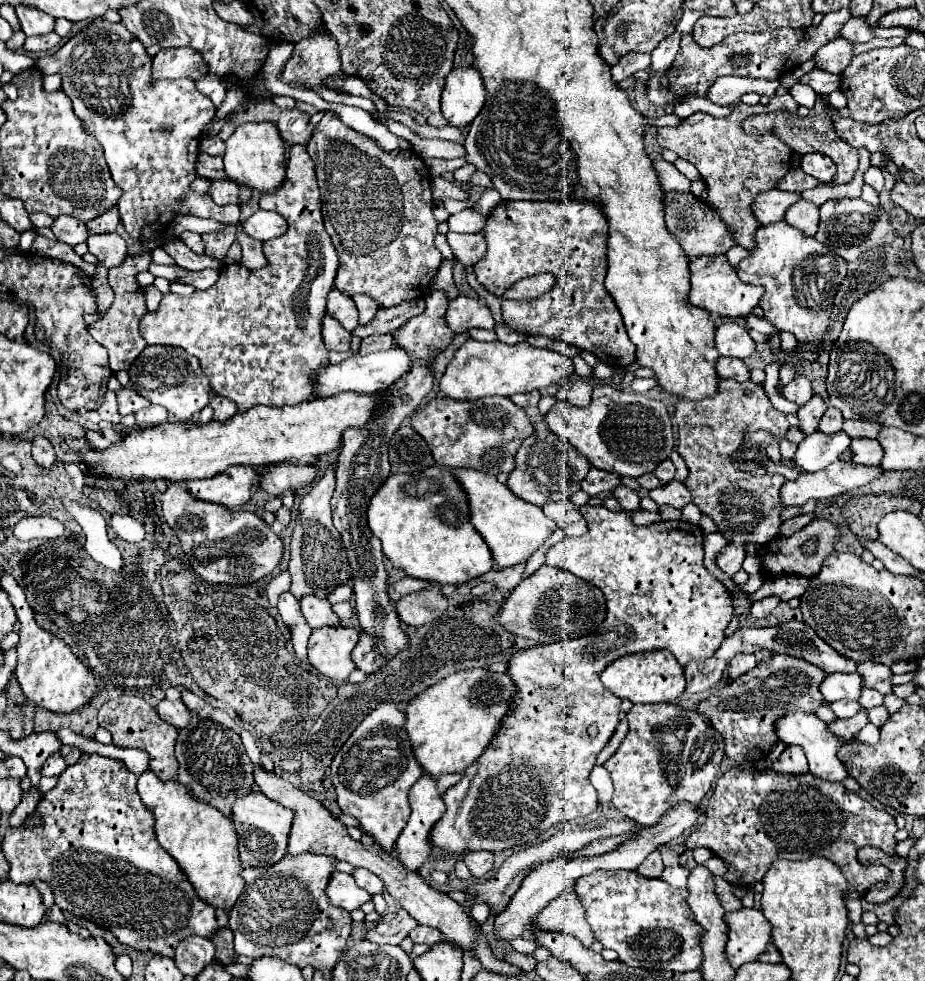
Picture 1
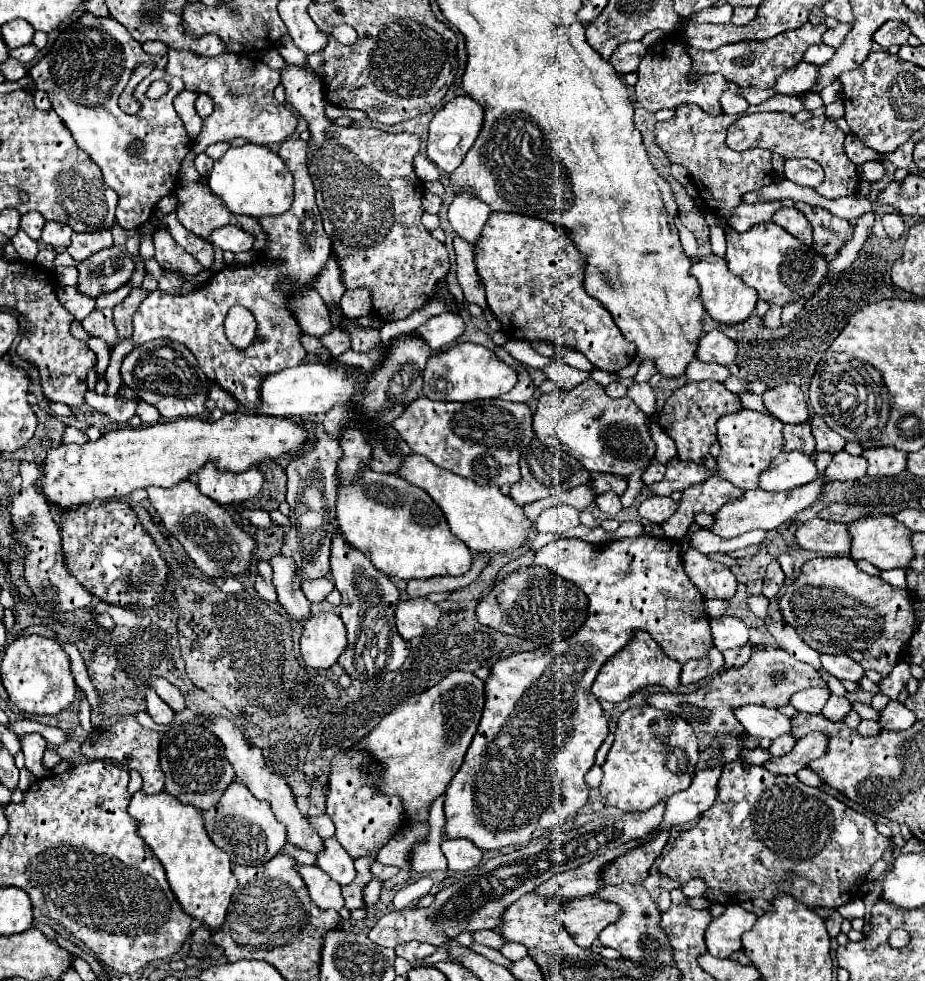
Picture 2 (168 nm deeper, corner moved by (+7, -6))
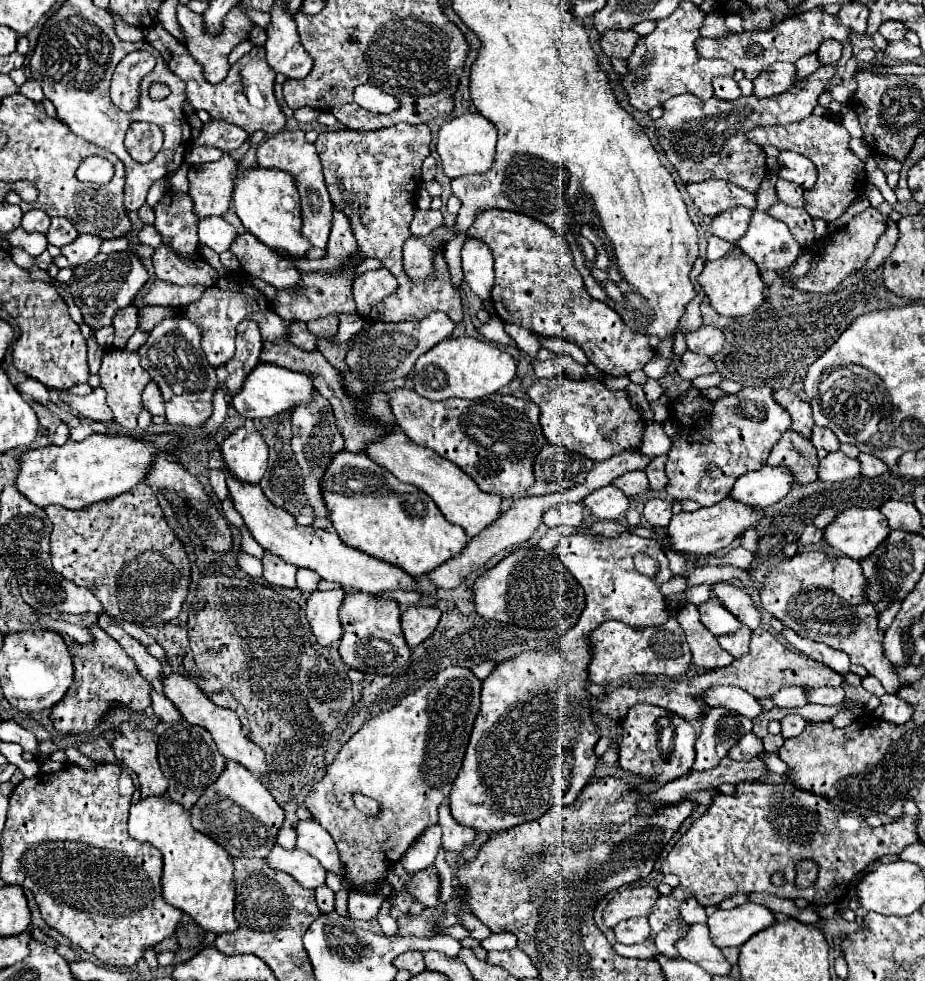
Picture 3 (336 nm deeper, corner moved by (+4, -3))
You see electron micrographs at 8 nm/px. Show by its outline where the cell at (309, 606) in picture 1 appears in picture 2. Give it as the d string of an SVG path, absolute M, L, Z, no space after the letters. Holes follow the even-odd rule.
M273 556L269 560L273 568L273 584L277 590L277 600L279 604L289 612L291 618L305 622L309 618L309 600L301 592L301 584L295 580L297 574L297 564L293 558L287 556Z

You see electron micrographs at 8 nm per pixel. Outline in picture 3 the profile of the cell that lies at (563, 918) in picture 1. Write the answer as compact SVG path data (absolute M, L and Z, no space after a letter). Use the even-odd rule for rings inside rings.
M626 887L620 889L604 909L604 925L614 929L620 921L636 915L648 915L656 899L660 897L658 889L654 887Z

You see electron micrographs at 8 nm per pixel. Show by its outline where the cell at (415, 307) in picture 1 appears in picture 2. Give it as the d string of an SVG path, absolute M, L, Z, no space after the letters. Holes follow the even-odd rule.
M341 328L331 330L329 334L325 334L325 338L319 338L319 342L321 342L333 356L339 356L339 354L343 354L343 352L347 352L347 350L351 348L351 342L349 342L347 332L343 332Z

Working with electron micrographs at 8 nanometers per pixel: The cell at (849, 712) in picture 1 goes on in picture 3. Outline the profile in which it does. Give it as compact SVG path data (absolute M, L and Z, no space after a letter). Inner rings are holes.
M822 687L822 689L808 689L808 699L810 703L820 703L820 705L838 705L844 701L844 689L842 687Z

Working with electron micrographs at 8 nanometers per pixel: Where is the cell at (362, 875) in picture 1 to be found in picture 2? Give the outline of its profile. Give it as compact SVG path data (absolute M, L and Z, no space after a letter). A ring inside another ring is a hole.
M335 836L323 838L323 850L317 854L317 866L327 872L335 882L341 886L351 884L355 880L355 868L353 858L347 854L347 850L337 842Z

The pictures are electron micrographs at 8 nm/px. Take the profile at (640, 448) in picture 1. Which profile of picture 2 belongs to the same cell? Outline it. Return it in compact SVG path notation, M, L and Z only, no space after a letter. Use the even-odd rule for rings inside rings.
M591 378L577 384L573 390L555 388L551 394L541 394L537 412L533 414L533 432L545 446L553 446L575 456L589 472L599 472L599 474L609 472L627 478L631 472L649 466L651 460L655 458L655 442L651 440L647 428L647 416L627 396L609 398L603 386Z

